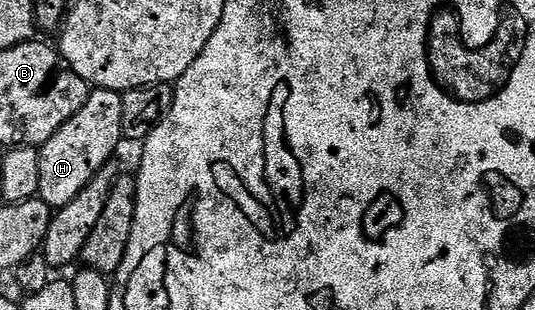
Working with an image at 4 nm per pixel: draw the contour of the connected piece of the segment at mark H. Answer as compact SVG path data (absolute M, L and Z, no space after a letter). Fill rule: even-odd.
M91 89L88 100L80 112L72 116L48 141L38 150L38 159L40 160L40 188L37 197L41 198L51 208L67 206L90 181L104 168L104 164L115 157L114 149L118 142L123 141L122 136L122 94L116 90Z

